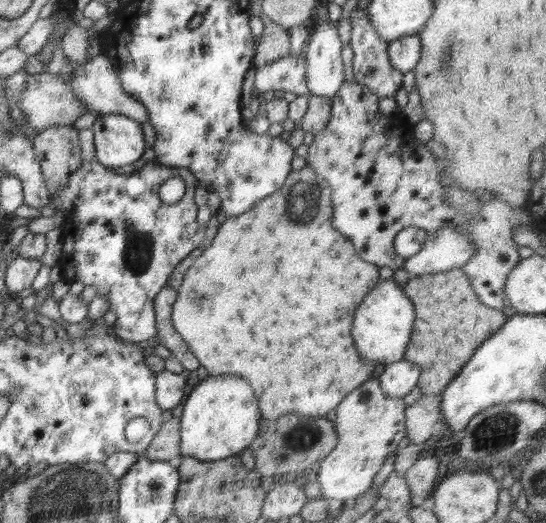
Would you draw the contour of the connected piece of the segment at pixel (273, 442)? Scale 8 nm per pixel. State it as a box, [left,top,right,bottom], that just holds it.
[248,413,337,489]

